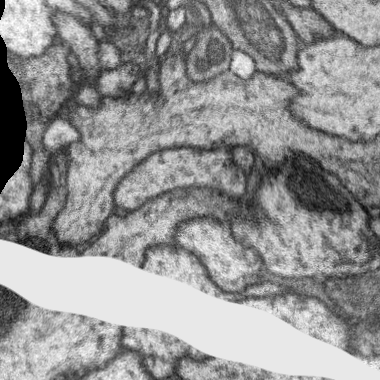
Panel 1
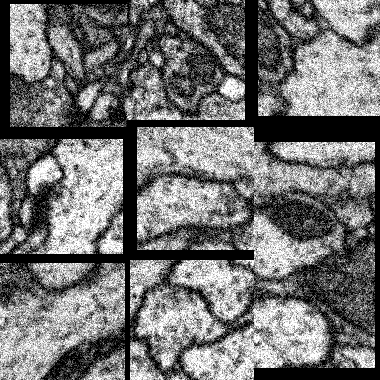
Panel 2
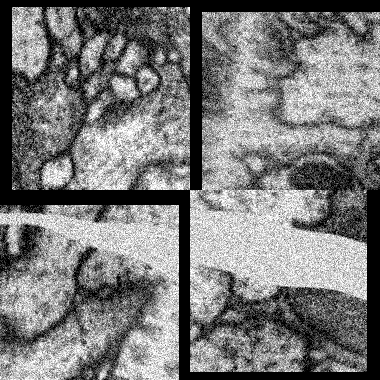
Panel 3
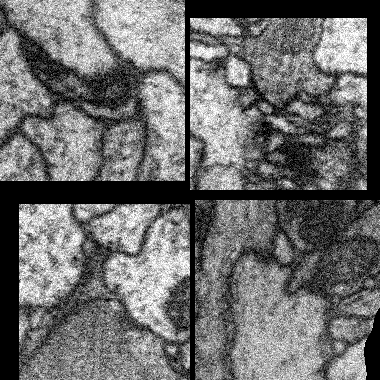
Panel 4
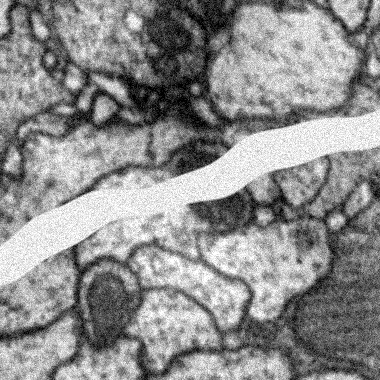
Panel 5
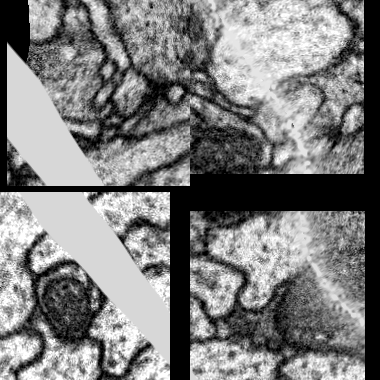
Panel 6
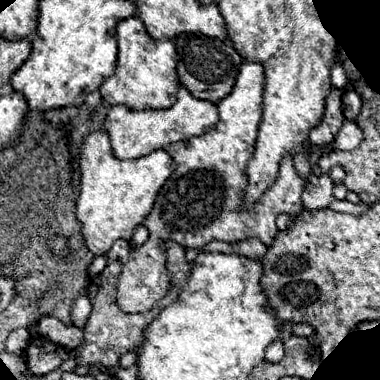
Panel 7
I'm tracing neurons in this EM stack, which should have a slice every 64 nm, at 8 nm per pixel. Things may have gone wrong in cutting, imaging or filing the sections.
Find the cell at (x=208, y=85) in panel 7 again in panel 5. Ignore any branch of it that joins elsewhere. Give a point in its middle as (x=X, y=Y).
(x=108, y=291)

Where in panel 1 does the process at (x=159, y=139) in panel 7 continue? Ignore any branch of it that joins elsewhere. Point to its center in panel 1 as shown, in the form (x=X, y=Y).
(x=230, y=263)

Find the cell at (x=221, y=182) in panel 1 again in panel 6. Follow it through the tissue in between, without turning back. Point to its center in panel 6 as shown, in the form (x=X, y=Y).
(x=226, y=148)

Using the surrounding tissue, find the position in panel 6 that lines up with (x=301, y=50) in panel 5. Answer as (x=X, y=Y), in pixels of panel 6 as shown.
(x=300, y=30)

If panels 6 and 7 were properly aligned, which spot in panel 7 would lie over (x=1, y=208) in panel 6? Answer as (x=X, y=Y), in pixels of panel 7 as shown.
(x=312, y=103)

